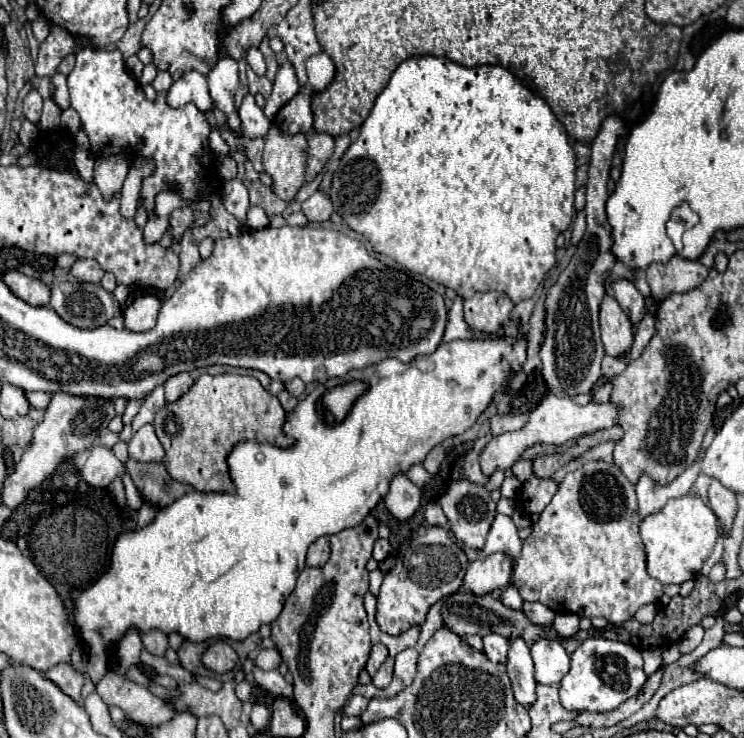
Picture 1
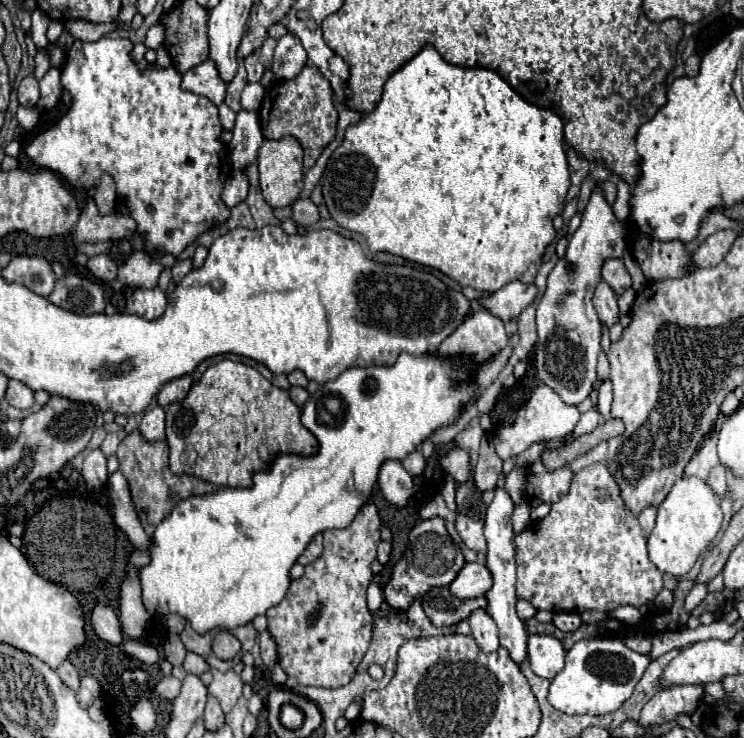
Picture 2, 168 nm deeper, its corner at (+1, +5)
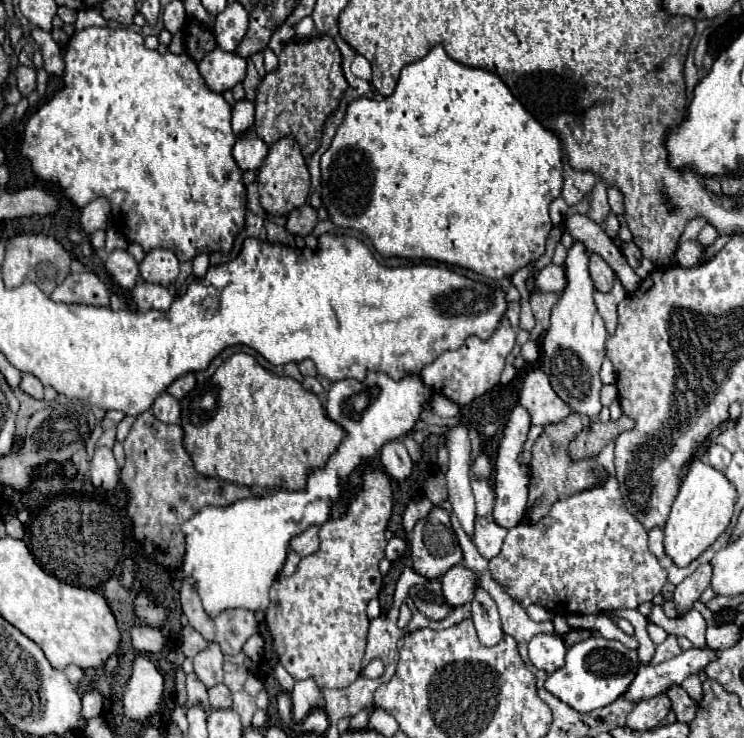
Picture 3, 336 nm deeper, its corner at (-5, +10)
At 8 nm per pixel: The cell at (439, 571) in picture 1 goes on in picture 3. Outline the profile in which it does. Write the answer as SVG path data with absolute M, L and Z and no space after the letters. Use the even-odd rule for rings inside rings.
M434 508L426 518L418 520L412 534L410 534L410 560L412 560L412 568L414 572L418 572L420 576L434 580L434 578L442 578L442 574L446 574L446 570L454 568L456 564L462 562L462 548L458 544L458 538L450 526L450 516L446 510L442 508Z

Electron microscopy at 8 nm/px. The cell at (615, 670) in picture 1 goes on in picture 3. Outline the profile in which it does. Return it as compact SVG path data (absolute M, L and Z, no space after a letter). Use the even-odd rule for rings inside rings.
M590 636L588 640L582 640L568 648L566 666L550 674L544 686L548 692L552 692L570 708L588 714L592 710L612 704L618 696L622 696L628 690L630 682L636 678L638 668L640 660L636 650L626 648L618 640L604 640L602 636Z

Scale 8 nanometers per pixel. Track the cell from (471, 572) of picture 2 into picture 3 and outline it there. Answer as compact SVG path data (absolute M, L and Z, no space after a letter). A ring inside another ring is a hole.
M458 564L458 566L450 568L442 576L442 592L444 592L446 602L454 608L472 602L478 580L480 580L480 576L474 570L466 568L464 564Z

